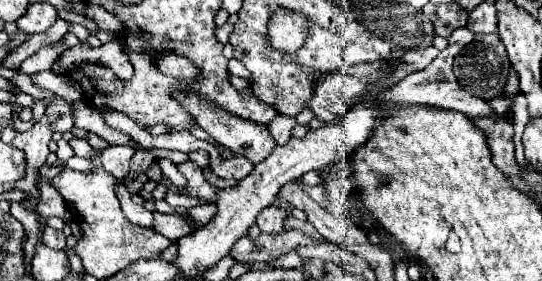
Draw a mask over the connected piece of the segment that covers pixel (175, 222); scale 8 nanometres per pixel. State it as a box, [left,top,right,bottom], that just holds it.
[152,213,196,243]

